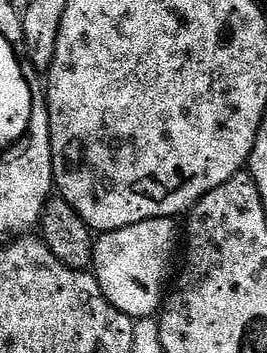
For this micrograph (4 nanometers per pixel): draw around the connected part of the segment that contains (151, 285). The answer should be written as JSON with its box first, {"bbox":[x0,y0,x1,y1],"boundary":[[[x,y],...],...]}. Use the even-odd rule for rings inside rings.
{"bbox":[93,225,177,321],"boundary":[[[137,225],[130,231],[118,231],[115,235],[117,247],[101,249],[95,254],[93,275],[100,285],[101,294],[134,321],[154,318],[160,312],[167,289],[165,283],[173,257],[177,255],[172,237],[151,229],[154,228]]]}

